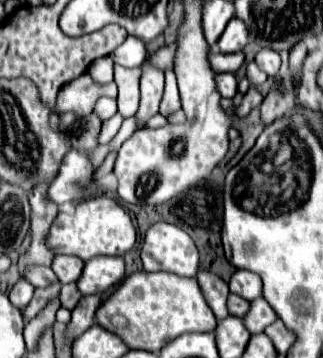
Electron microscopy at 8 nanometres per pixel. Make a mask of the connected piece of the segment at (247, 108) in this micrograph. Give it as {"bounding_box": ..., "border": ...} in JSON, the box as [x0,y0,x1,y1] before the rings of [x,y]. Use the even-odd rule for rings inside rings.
{"bounding_box":[234,83,263,117],"border":[[[250,83],[247,93],[244,95],[241,105],[234,108],[234,115],[237,117],[246,116],[254,107],[260,106],[263,101],[263,96],[256,89],[252,83]]]}

